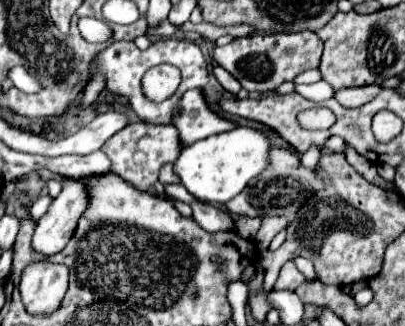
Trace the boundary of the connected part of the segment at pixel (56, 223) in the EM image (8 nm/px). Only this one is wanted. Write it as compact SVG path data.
M63 179L63 191L49 211L39 219L39 225L33 233L33 249L43 255L59 253L71 239L81 213L87 207L87 189L81 181Z

